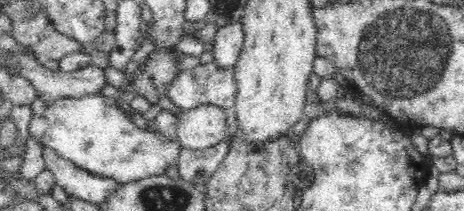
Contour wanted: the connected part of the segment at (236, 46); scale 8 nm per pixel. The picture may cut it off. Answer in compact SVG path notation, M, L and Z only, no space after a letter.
M237 21L221 27L213 39L213 61L219 68L234 69L245 43L243 23Z

